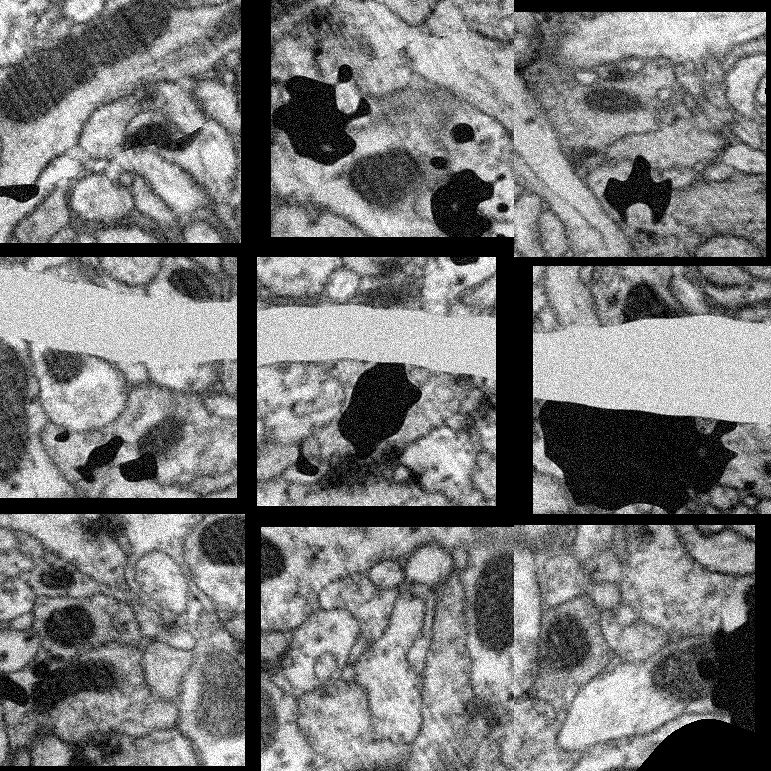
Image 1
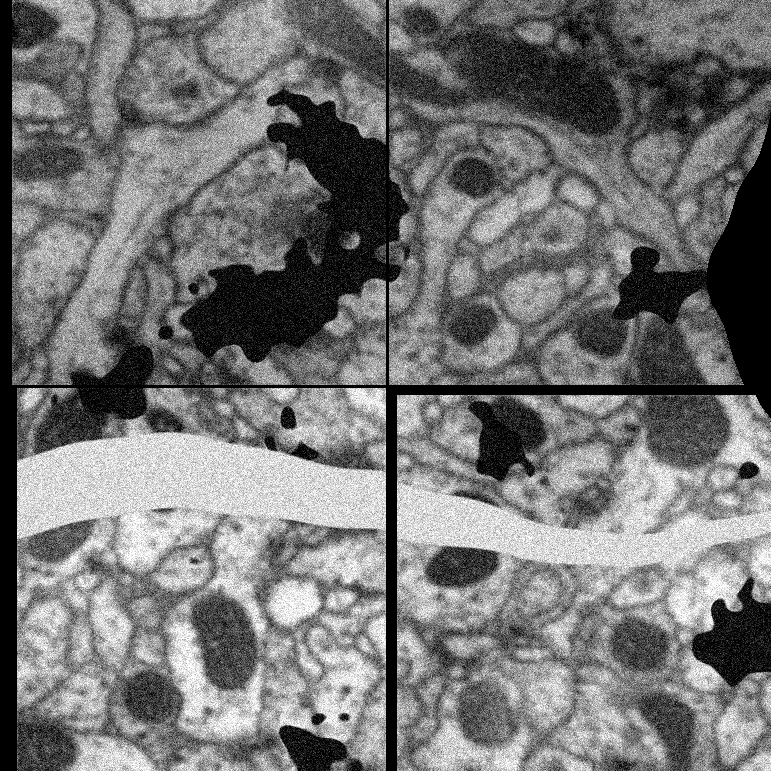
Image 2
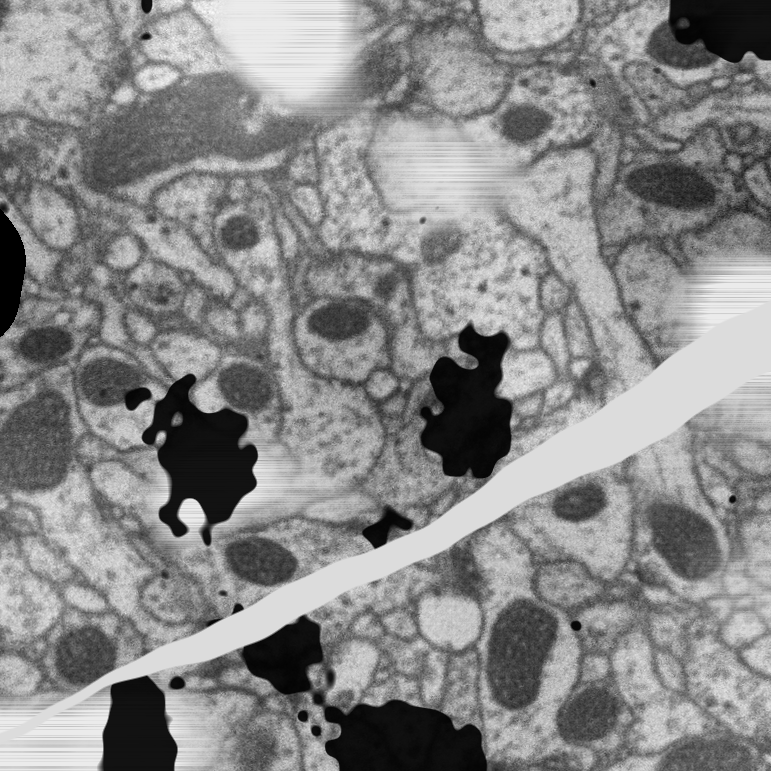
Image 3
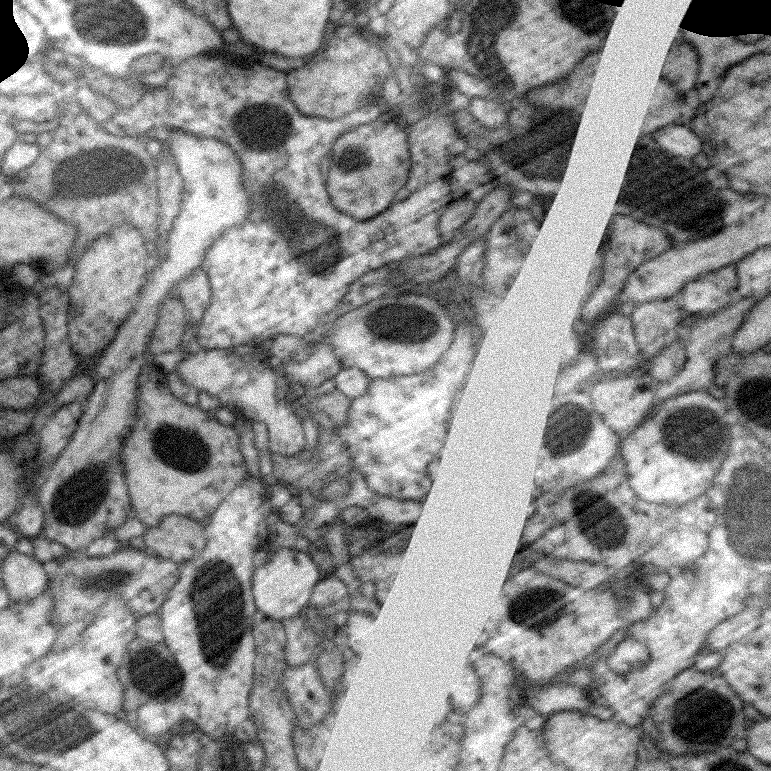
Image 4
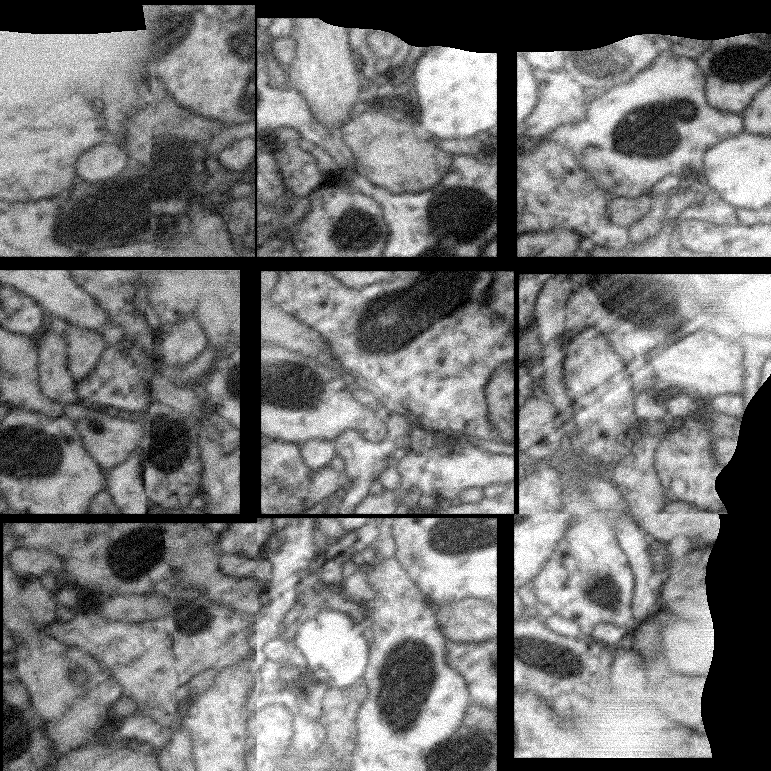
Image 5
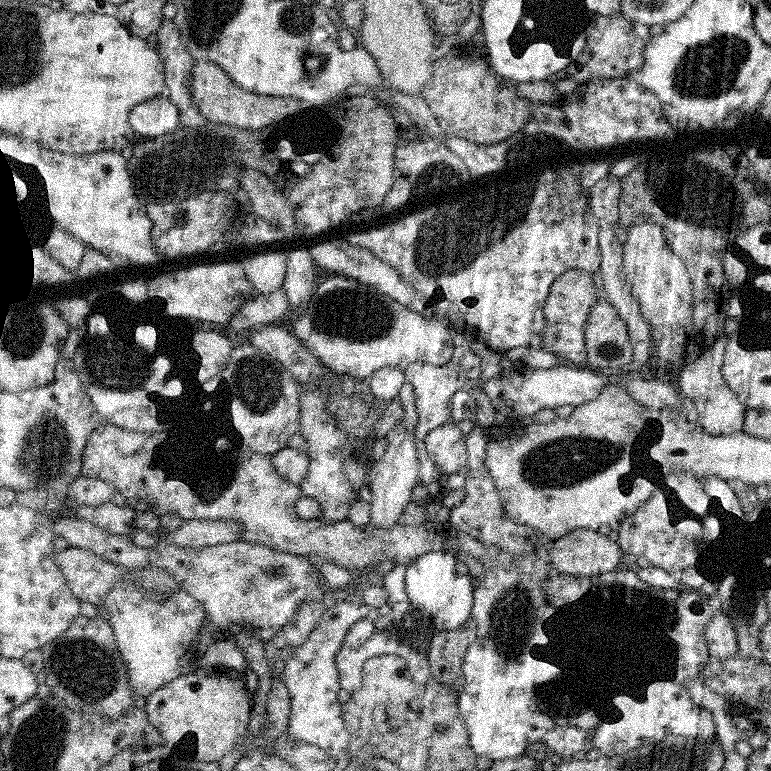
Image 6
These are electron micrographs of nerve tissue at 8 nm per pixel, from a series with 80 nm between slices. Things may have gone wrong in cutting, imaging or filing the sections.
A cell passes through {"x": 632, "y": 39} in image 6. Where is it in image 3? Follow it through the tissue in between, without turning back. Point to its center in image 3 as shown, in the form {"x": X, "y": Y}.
{"x": 599, "y": 2}

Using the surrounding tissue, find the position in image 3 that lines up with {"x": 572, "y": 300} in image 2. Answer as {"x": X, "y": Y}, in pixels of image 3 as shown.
{"x": 140, "y": 356}

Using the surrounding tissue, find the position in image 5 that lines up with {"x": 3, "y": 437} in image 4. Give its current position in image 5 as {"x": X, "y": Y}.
{"x": 677, "y": 533}

